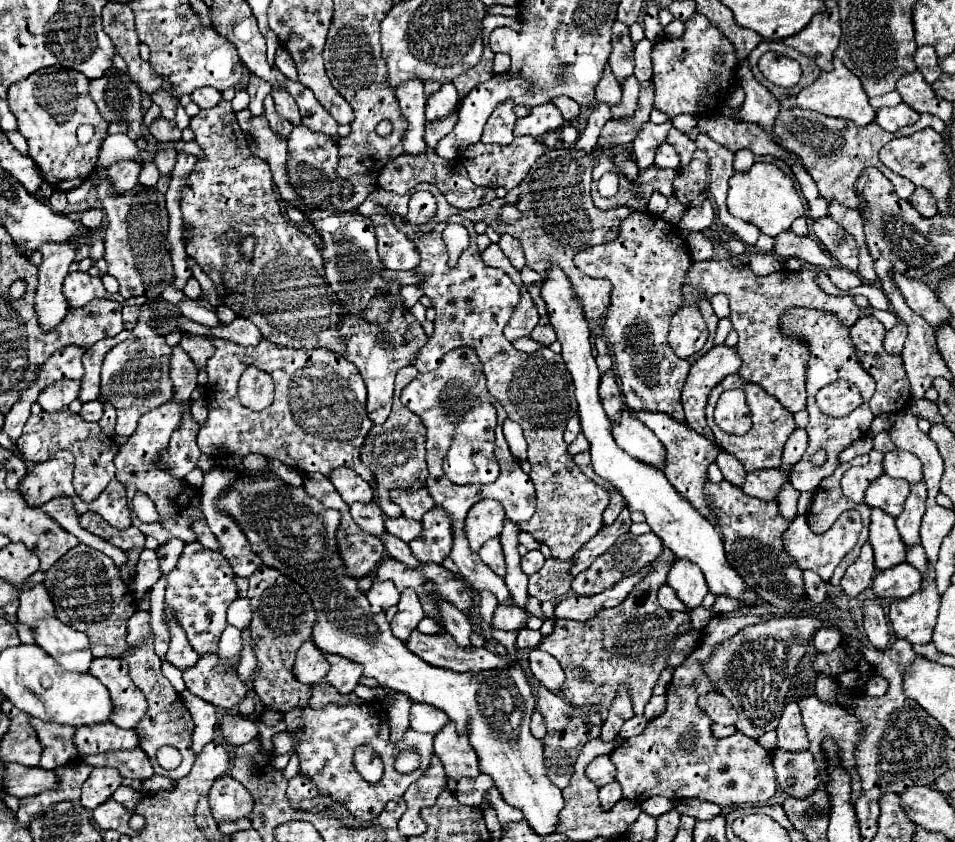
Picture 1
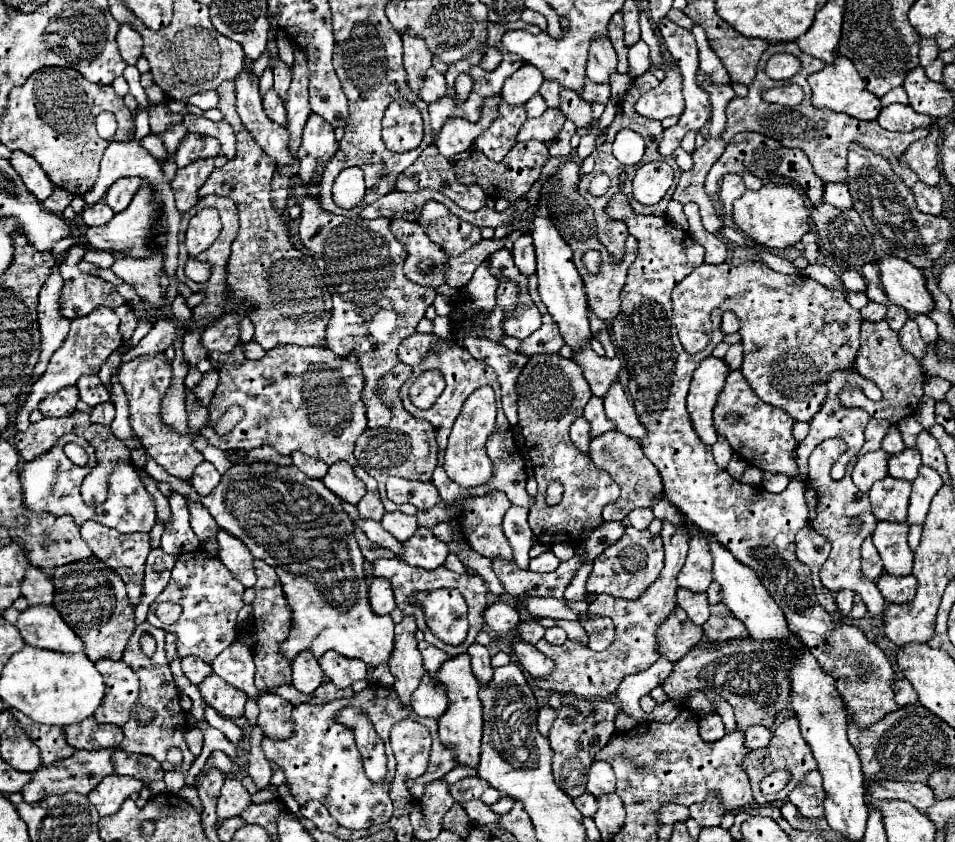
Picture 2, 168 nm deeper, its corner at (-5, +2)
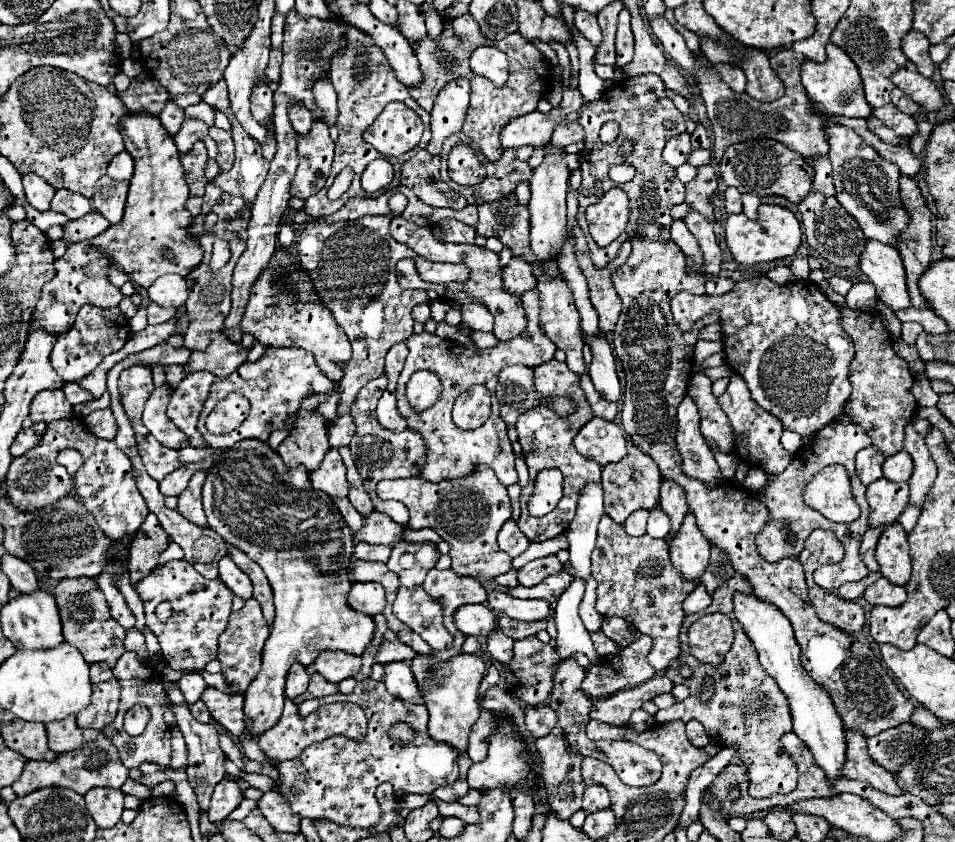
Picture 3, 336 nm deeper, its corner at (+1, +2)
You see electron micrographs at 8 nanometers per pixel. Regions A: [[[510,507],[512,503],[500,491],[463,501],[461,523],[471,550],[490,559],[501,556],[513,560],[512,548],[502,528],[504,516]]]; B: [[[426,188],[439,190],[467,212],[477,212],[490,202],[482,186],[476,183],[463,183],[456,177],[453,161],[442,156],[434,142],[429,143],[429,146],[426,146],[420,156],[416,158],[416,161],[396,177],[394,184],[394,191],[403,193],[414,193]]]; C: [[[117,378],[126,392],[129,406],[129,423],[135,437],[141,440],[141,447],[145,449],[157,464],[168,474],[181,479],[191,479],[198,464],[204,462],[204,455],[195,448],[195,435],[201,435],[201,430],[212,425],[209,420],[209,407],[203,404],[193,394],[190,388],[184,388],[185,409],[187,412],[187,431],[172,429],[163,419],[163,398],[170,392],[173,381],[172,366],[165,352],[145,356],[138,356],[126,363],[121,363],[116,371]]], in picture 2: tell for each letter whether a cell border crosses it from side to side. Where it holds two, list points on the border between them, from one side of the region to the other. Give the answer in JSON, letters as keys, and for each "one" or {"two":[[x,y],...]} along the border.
{"A":"one","B":"one","C":"one"}

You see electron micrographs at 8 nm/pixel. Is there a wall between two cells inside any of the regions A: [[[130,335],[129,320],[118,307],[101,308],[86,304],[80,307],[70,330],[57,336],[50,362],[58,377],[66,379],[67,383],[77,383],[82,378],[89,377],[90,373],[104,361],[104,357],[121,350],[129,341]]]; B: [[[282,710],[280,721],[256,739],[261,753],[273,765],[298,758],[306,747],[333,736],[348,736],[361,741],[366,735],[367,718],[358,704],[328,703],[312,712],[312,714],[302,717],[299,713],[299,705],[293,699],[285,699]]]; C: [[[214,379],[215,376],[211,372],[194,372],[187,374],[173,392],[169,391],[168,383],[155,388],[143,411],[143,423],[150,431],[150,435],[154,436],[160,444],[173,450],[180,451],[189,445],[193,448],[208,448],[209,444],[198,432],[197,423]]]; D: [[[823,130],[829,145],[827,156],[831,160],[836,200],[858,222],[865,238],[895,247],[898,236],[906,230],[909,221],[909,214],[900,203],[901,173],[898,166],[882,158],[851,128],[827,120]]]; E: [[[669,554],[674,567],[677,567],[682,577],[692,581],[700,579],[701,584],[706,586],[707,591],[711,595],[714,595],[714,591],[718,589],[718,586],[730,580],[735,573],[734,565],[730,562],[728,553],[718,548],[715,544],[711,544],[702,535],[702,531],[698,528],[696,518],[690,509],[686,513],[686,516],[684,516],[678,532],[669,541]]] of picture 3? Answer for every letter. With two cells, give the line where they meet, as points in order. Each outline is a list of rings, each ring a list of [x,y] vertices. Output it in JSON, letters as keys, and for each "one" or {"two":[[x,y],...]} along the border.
{"A":"one","B":"one","C":{"two":[[172,392],[167,403],[166,415],[182,432],[189,444]]},"D":"one","E":{"two":[[711,544],[708,564],[701,573],[700,578]]}}

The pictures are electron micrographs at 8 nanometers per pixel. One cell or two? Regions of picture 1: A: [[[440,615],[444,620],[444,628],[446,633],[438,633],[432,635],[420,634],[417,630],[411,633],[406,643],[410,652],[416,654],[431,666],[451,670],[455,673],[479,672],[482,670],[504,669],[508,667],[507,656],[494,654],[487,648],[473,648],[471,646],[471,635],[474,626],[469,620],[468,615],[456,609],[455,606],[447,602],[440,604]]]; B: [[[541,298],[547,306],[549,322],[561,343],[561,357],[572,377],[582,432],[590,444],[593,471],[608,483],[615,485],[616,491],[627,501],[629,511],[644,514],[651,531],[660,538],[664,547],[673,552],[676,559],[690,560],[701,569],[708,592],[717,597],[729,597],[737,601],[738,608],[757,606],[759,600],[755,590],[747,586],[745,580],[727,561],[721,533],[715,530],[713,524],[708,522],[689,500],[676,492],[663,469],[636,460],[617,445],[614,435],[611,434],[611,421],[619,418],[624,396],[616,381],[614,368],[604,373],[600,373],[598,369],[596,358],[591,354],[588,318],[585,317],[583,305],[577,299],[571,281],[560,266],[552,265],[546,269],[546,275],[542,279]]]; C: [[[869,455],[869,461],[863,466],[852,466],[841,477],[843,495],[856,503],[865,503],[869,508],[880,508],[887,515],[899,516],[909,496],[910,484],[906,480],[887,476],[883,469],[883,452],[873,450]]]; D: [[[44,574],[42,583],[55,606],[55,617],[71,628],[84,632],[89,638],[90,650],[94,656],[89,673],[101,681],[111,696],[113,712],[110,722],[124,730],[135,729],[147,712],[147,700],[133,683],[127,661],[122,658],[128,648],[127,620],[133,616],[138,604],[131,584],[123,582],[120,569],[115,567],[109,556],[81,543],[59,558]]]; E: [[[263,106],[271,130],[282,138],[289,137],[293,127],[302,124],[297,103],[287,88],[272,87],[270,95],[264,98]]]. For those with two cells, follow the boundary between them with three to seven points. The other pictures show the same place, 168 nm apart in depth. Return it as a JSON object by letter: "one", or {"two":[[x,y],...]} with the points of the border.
{"A":{"two":[[446,633],[449,633],[460,647],[471,647]]},"B":{"two":[[601,373],[598,382],[598,397],[602,410],[612,420]]},"C":{"two":[[884,473],[879,475],[864,490],[864,502]]},"D":{"two":[[121,657],[104,656],[94,658]]},"E":{"two":[[270,95],[274,109],[293,126]]}}

